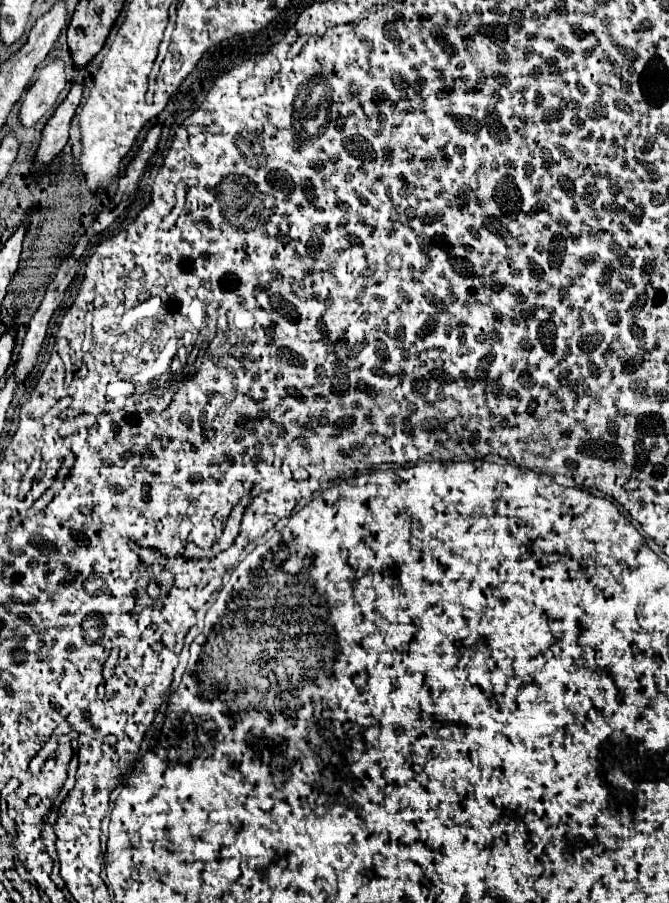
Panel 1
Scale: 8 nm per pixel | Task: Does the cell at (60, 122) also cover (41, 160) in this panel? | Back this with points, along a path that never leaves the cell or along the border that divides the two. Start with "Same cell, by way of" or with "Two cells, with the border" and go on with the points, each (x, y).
Same cell, by way of (51, 139)

